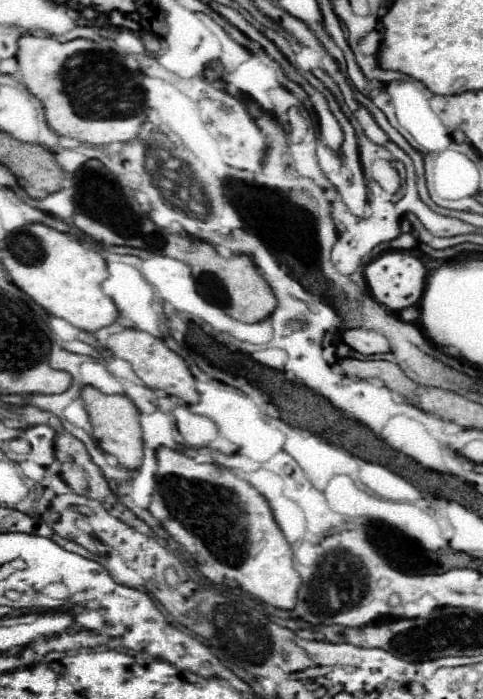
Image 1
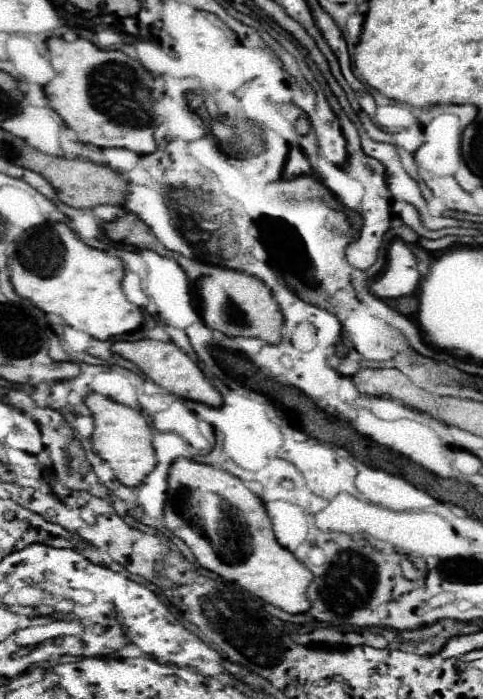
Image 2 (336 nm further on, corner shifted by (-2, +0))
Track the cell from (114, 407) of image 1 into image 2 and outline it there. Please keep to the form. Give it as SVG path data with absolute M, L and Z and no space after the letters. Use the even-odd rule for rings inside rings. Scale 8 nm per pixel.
M90 393L86 397L86 405L94 417L94 433L92 433L92 449L98 457L102 457L114 471L116 479L126 487L136 487L142 479L156 467L156 457L152 449L150 425L146 417L132 407L116 403L100 393Z

